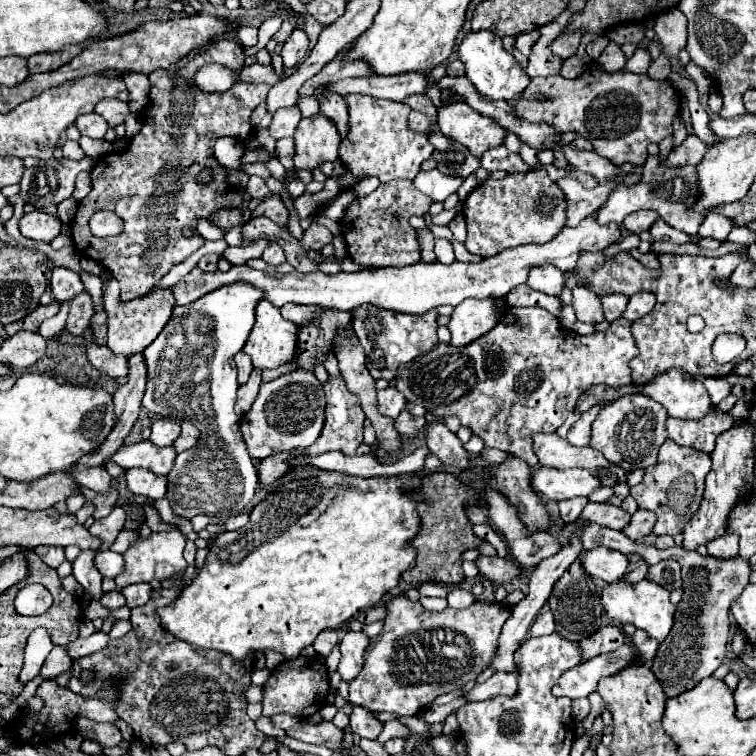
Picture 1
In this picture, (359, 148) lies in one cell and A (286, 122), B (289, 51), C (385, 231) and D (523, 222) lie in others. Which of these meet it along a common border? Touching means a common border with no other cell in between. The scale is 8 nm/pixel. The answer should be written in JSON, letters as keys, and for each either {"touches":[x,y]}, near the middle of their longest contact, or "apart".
{"A":"apart","B":"apart","C":{"touches":[397,178]},"D":"apart"}

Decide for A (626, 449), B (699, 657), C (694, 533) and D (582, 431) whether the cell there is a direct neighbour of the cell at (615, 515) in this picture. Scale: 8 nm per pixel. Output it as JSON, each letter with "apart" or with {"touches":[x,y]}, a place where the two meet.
{"A":"apart","B":{"touches":[606,526]},"C":"apart","D":"apart"}

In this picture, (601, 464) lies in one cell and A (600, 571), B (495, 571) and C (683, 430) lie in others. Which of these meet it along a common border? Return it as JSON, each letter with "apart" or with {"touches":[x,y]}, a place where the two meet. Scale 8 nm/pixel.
{"A":"apart","B":"apart","C":"apart"}

